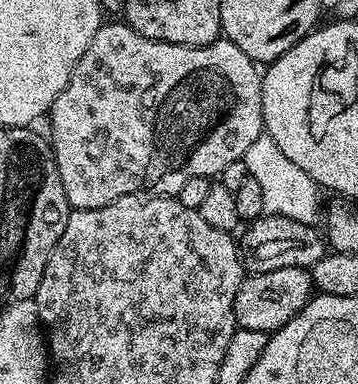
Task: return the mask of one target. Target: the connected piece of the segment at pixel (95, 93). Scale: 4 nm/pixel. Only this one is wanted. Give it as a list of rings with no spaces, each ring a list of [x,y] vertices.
[[[124,21],[102,22],[95,37],[91,37],[91,45],[87,45],[87,53],[79,57],[71,73],[71,81],[67,81],[63,93],[55,97],[47,116],[47,122],[49,122],[47,138],[53,149],[55,165],[63,181],[63,193],[67,193],[70,208],[74,211],[99,209],[103,205],[111,205],[111,201],[119,197],[142,193],[176,197],[179,189],[183,189],[183,184],[191,181],[191,177],[220,176],[221,171],[227,169],[227,165],[231,165],[231,161],[244,159],[247,149],[251,149],[251,141],[255,141],[263,134],[265,122],[261,108],[261,76],[262,72],[258,64],[254,63],[251,57],[247,57],[247,53],[243,53],[243,49],[239,49],[239,45],[235,45],[230,39],[218,37],[215,42],[202,47],[188,47],[178,43],[164,43],[162,39],[143,37]]]

